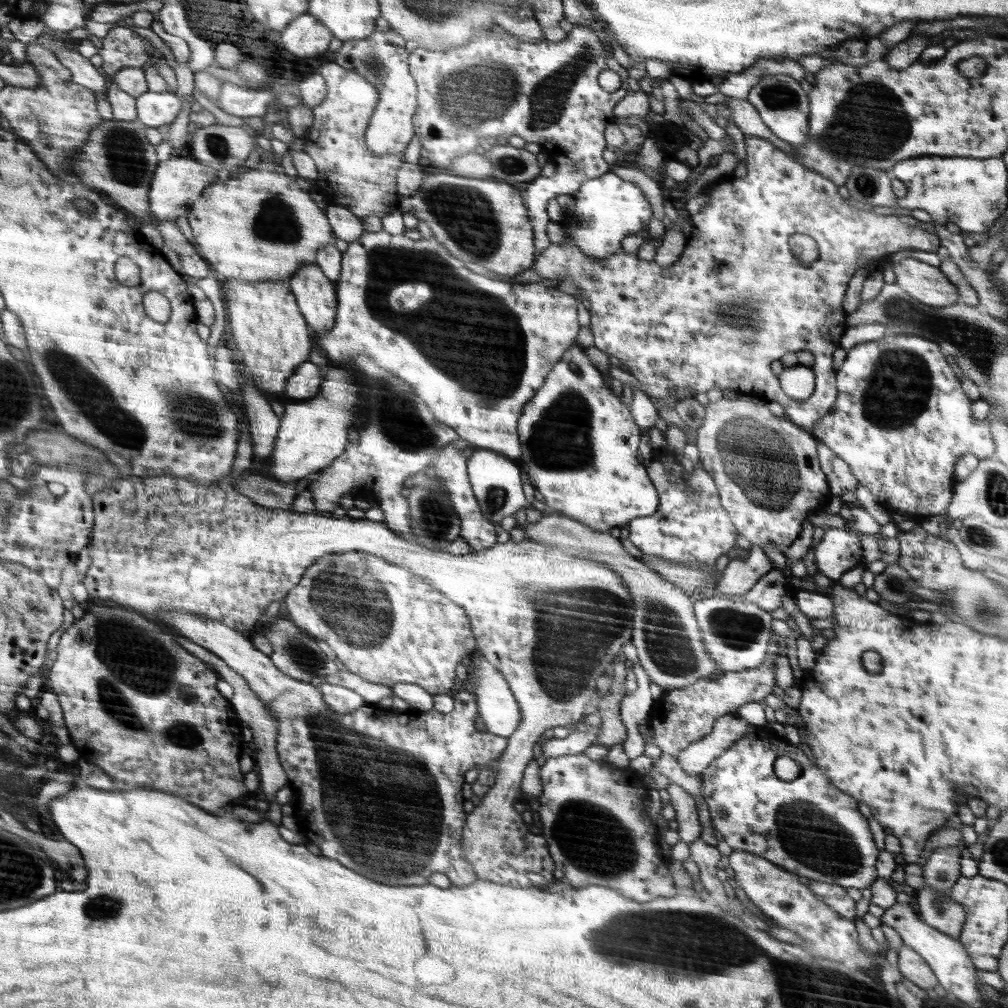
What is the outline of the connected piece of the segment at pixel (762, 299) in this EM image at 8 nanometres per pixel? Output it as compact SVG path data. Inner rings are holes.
M746 135L744 137L744 148L746 149L746 165L747 173L744 178L732 179L732 190L734 192L720 192L720 186L716 188L716 184L708 184L706 194L710 197L710 201L706 202L697 214L689 217L688 222L691 223L691 236L687 240L684 252L681 254L680 260L674 262L668 268L658 266L654 261L638 260L636 254L628 254L624 250L620 250L608 258L592 258L586 256L584 252L580 252L578 246L574 246L570 232L564 231L565 243L550 243L540 255L536 255L536 266L532 270L542 276L542 278L556 278L559 281L570 280L575 283L579 289L579 294L584 294L590 302L590 330L594 333L594 346L598 350L602 350L607 355L616 356L622 362L622 366L628 366L628 373L637 378L642 385L642 392L646 393L656 408L675 407L680 399L696 396L700 392L717 389L723 391L726 388L732 388L739 391L742 395L752 398L757 397L768 401L779 402L785 410L785 418L799 424L800 427L808 429L808 432L816 426L820 419L824 418L830 412L830 408L834 406L836 400L836 384L834 384L834 362L832 362L832 352L838 348L836 342L840 342L844 330L832 330L832 328L846 328L846 314L843 310L843 300L846 298L847 288L854 276L863 269L869 268L878 262L889 263L895 253L904 251L904 248L914 248L930 252L937 252L942 242L939 236L934 235L922 229L922 227L910 228L906 224L900 222L898 214L880 215L870 211L854 210L852 206L848 206L844 202L844 198L838 194L838 186L834 184L828 177L820 176L819 172L809 169L802 163L798 163L793 156L784 153L781 149L770 143L764 137L754 135ZM792 234L808 234L816 240L819 248L818 258L811 263L803 263L795 258L790 251L788 238ZM798 350L808 350L814 356L814 364L811 367L815 374L814 392L806 398L806 400L796 400L790 398L780 386L779 376L772 372L771 364L774 360L778 360L784 354L794 354Z

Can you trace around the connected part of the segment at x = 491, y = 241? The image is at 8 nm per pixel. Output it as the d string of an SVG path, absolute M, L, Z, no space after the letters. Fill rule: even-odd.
M440 172L425 175L417 193L400 201L396 210L412 213L427 224L452 256L478 262L482 268L510 278L528 270L534 262L534 231L524 204L520 192L506 182L458 178Z

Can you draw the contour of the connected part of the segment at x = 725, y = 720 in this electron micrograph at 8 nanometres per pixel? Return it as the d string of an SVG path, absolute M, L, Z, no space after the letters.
M737 712L720 717L714 730L704 739L690 744L678 754L678 763L684 772L699 775L714 758L718 758L729 746L740 740L750 728L750 723Z

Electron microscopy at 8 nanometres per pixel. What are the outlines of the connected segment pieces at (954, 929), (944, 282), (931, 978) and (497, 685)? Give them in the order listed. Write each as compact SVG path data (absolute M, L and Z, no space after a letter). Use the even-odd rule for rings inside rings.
M921 887L917 889L913 903L929 925L956 939L960 937L966 922L966 907L952 900L948 892Z
M902 258L900 262L891 262L894 269L895 282L900 285L912 298L930 306L942 307L950 306L958 302L957 286L952 284L941 268L920 262L916 258Z
M903 944L897 955L897 967L904 979L920 988L934 988L939 983L928 963L914 949Z
M476 655L468 666L468 678L465 685L465 690L474 693L476 697L476 706L478 706L478 716L484 720L487 726L487 733L507 738L515 734L516 727L520 726L520 719L523 718L523 713L520 712L519 704L516 704L516 698L512 694L507 680L496 666L489 664L483 655Z

